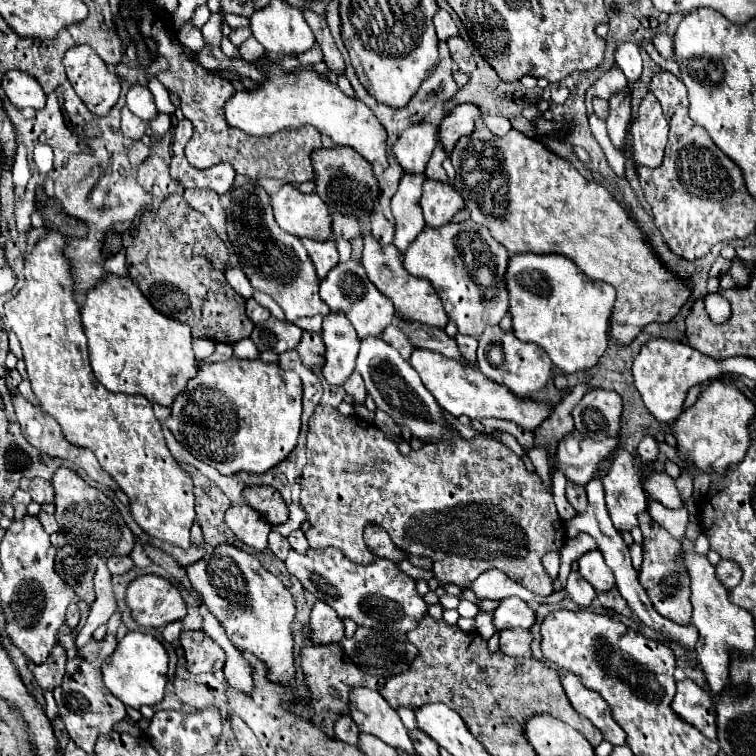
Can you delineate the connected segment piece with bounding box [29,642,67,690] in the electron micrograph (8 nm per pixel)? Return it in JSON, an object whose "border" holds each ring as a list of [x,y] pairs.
{"border":[[[57,642],[53,646],[53,652],[49,654],[49,658],[43,662],[43,664],[29,664],[31,672],[35,674],[35,680],[37,684],[43,688],[43,690],[49,690],[49,688],[57,688],[57,684],[61,684],[63,676],[65,676],[65,660],[67,660],[67,654],[65,654],[65,648]]]}

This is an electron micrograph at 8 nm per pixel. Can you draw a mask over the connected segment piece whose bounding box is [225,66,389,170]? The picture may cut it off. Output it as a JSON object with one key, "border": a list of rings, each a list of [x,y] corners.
{"border":[[[271,66],[267,70],[267,82],[259,84],[257,90],[237,92],[225,104],[227,122],[235,128],[253,134],[253,136],[269,136],[283,128],[295,128],[303,124],[315,126],[319,132],[331,136],[339,146],[351,146],[359,152],[367,162],[379,162],[389,168],[387,162],[387,132],[375,118],[375,114],[361,102],[345,96],[337,84],[323,82],[313,70],[299,72],[283,72],[279,66]]]}

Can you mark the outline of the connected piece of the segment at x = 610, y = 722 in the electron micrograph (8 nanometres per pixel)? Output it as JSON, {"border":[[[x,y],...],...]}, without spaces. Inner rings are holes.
{"border":[[[565,672],[563,674],[563,688],[567,692],[569,702],[573,704],[573,708],[585,716],[587,720],[591,720],[603,734],[603,738],[607,742],[611,742],[613,746],[621,746],[625,744],[625,732],[617,726],[617,722],[611,716],[611,708],[609,704],[593,690],[585,688],[579,680],[579,676]]]}

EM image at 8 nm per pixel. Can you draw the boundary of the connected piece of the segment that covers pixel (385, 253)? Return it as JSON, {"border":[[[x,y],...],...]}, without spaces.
{"border":[[[369,232],[363,234],[363,256],[361,256],[361,264],[367,270],[369,280],[387,296],[391,298],[391,302],[395,304],[395,308],[401,312],[401,316],[405,320],[419,320],[423,324],[429,326],[437,326],[437,328],[445,328],[449,322],[449,316],[441,304],[441,298],[437,296],[435,288],[429,284],[429,280],[425,278],[415,278],[409,276],[409,272],[405,272],[403,268],[403,254],[397,252],[397,246],[393,244],[379,244]]]}

